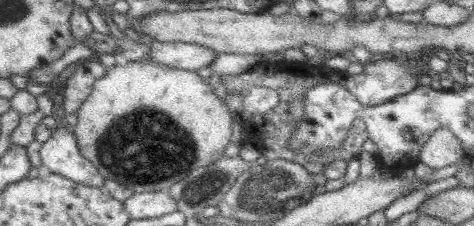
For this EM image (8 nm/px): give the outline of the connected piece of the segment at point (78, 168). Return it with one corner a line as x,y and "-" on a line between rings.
59,128
54,137
43,143
40,148
42,164
57,173
92,187
105,187
107,179
99,169
82,155
77,136
72,128

